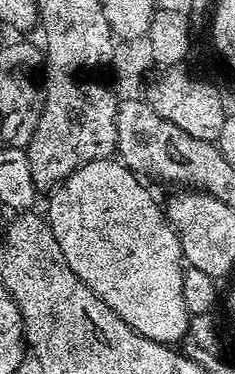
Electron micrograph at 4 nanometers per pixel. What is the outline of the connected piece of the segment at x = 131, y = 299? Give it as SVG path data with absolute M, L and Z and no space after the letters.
M107 158L106 160L98 160L86 164L80 170L75 170L71 176L63 182L63 184L55 191L56 194L49 204L48 210L52 213L50 217L50 225L54 236L58 240L58 248L62 248L62 256L66 256L66 264L70 264L70 268L74 272L74 276L78 280L82 280L82 284L86 284L86 288L90 288L98 295L104 303L114 312L118 312L118 316L122 316L122 320L126 320L126 324L130 324L130 328L134 328L134 332L138 332L142 336L146 336L155 342L163 342L165 344L180 344L185 341L188 334L189 313L186 308L186 300L184 299L184 272L186 263L184 261L184 253L180 247L180 238L176 234L176 229L172 227L168 221L168 215L158 203L152 199L152 194L143 186L145 183L141 181L137 175L133 174L123 161Z

